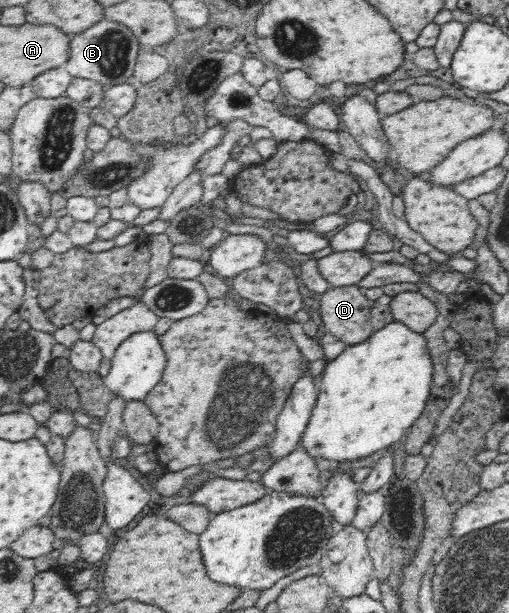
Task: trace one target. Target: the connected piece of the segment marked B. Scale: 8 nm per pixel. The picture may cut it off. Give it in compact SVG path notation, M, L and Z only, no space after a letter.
M103 20L85 30L85 32L72 35L71 56L64 65L72 77L91 79L106 87L117 86L127 82L128 78L134 76L134 66L140 51L139 39L130 28L119 22Z

